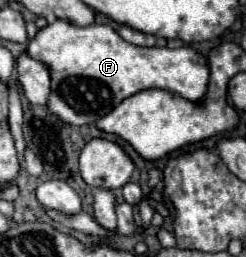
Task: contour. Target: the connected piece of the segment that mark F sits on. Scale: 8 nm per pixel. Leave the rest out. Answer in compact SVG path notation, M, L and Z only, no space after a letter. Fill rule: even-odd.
M57 19L55 23L39 29L37 35L27 41L25 53L29 57L27 55L17 57L17 81L19 81L23 95L29 99L31 105L45 105L45 101L47 101L47 109L53 115L57 115L63 123L69 123L75 127L97 123L103 115L107 115L111 109L115 109L123 99L143 91L143 89L157 87L157 89L177 93L189 101L199 101L205 95L207 81L209 81L207 61L195 49L191 49L191 47L179 47L179 49L137 47L137 45L123 41L117 35L117 31L111 29L109 25L99 25L99 23L93 23L87 27L77 27L77 25L67 23L65 19Z

